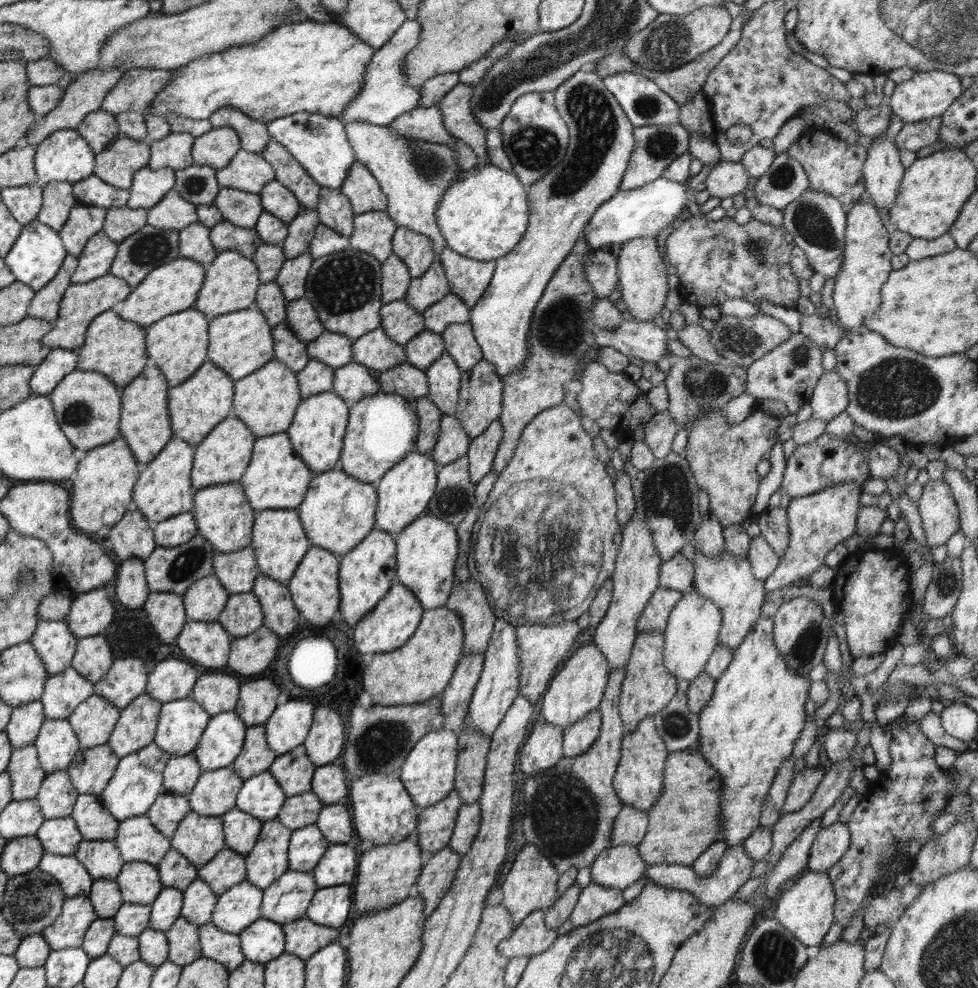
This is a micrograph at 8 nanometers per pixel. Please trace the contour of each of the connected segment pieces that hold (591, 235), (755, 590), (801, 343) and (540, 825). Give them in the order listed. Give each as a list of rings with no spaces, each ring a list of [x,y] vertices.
[[[660,177],[634,190],[619,190],[606,204],[598,208],[598,212],[590,218],[585,229],[582,229],[581,236],[594,249],[608,244],[621,245],[640,237],[655,238],[660,230],[666,230],[670,224],[675,226],[684,219],[681,218],[683,206],[694,200],[694,195],[688,196],[686,193],[687,186],[688,182],[674,182]]]
[[[696,550],[692,566],[694,566],[693,590],[720,608],[722,628],[719,642],[734,652],[746,634],[751,632],[758,618],[761,618],[760,607],[766,602],[765,581],[754,578],[747,558],[734,558],[728,551],[716,555],[716,558],[706,558],[700,550]]]
[[[794,333],[786,342],[755,360],[747,369],[746,393],[756,400],[782,400],[789,414],[796,414],[802,404],[808,404],[823,369],[823,354],[806,335]]]
[[[622,669],[609,671],[608,686],[604,690],[604,698],[598,708],[602,726],[591,747],[578,756],[562,757],[559,763],[547,771],[525,778],[523,791],[526,808],[522,832],[524,832],[527,844],[533,845],[546,855],[546,858],[549,858],[555,866],[558,874],[566,872],[572,866],[576,866],[579,870],[586,866],[590,867],[598,854],[606,847],[611,846],[613,824],[624,805],[613,786],[613,776],[621,760],[621,740],[626,732],[618,708],[624,677],[625,673]]]

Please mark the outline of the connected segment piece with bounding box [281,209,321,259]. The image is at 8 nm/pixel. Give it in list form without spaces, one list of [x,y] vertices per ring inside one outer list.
[[[312,209],[302,210],[292,222],[289,222],[287,237],[281,245],[286,259],[296,258],[308,250],[314,238],[315,228],[320,223],[318,213]]]

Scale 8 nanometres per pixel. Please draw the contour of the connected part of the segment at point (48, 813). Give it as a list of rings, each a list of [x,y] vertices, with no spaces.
[[[60,770],[46,775],[35,799],[43,817],[48,820],[71,816],[78,795],[70,775],[66,770]]]

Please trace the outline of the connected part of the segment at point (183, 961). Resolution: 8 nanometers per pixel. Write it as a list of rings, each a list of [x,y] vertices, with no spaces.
[[[181,916],[176,919],[170,930],[165,932],[169,944],[168,961],[183,967],[203,957],[198,929],[199,925]]]

